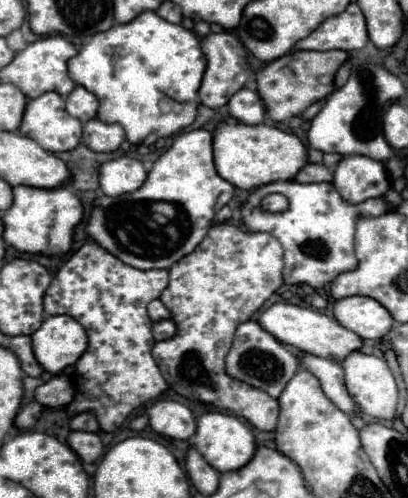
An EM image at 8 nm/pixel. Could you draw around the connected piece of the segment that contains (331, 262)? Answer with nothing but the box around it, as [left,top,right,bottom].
[242,181,390,289]

